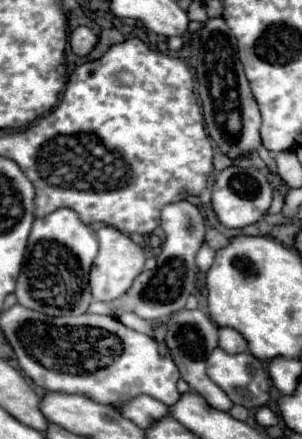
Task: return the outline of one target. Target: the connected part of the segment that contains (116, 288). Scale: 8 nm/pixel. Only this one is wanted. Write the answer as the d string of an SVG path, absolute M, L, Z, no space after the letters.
M107 225L97 229L97 241L99 241L99 255L95 257L89 273L89 287L95 301L113 301L121 297L131 287L133 279L143 271L145 251L137 243L133 243L127 235L123 235L119 229Z

